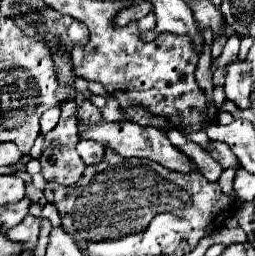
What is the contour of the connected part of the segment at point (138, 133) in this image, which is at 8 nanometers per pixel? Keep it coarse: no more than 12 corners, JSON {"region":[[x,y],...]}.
{"region":[[80,123],[82,137],[170,171],[198,167],[154,127]]}

